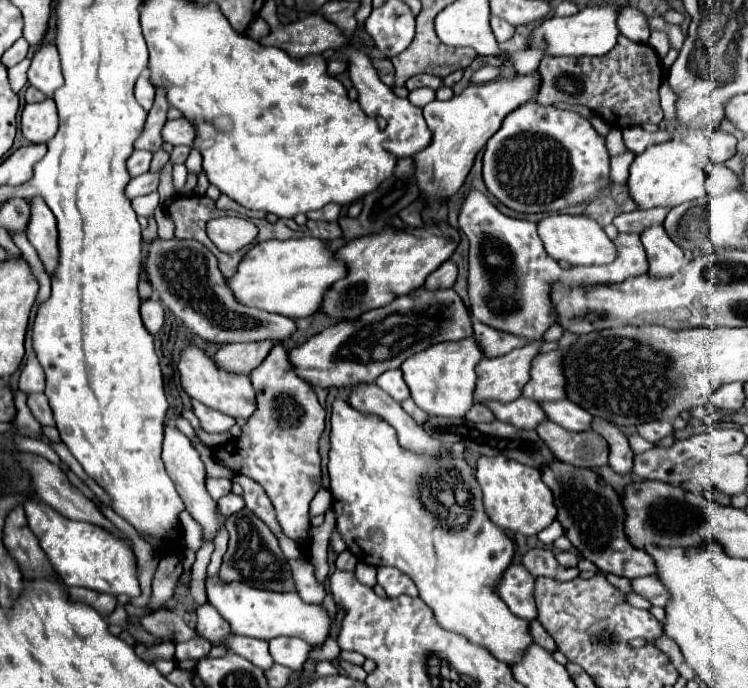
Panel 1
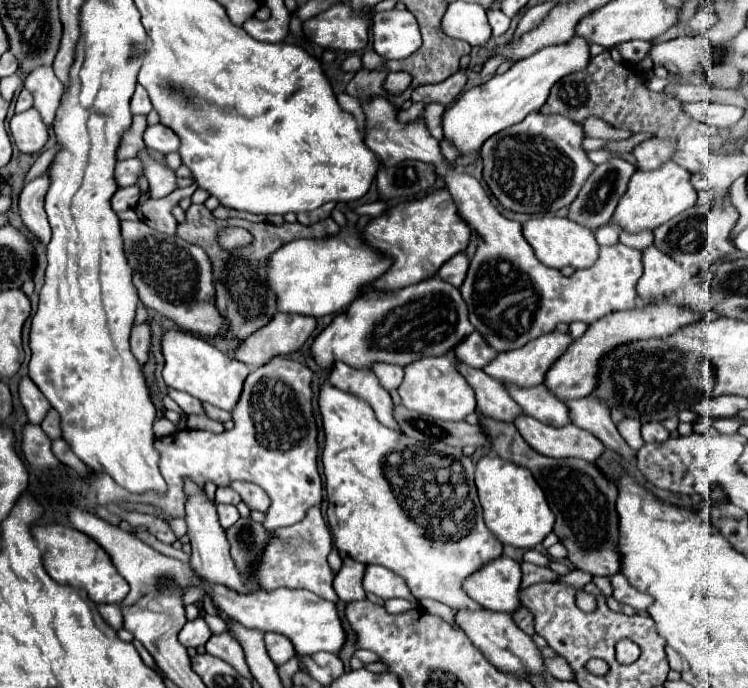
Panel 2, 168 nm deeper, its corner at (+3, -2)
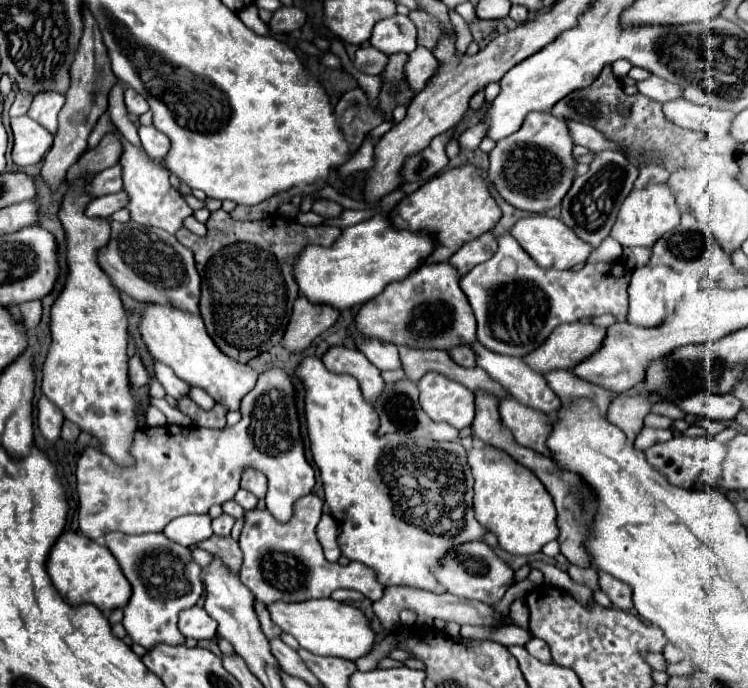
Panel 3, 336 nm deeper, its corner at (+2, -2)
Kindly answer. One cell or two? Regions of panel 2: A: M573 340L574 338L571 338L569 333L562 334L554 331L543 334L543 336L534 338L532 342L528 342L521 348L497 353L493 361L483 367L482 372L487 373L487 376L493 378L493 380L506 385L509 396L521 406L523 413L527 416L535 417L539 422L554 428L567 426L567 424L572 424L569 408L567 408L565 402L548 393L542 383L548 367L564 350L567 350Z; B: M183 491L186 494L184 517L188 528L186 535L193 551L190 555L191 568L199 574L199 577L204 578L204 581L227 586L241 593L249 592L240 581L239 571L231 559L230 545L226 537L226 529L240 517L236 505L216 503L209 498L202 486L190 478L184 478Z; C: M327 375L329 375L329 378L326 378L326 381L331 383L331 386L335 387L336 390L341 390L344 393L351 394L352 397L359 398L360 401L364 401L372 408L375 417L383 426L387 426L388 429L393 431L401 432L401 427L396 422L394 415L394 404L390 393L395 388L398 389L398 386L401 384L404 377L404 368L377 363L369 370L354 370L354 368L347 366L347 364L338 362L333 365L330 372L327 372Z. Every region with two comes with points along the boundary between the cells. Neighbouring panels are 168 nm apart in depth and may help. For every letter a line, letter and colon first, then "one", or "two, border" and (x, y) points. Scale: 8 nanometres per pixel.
A: two, border (541, 384), (538, 383), (531, 387), (506, 385)
B: two, border (216, 503), (218, 522), (225, 529)
C: two, border (372, 369), (378, 379), (378, 383), (389, 393)

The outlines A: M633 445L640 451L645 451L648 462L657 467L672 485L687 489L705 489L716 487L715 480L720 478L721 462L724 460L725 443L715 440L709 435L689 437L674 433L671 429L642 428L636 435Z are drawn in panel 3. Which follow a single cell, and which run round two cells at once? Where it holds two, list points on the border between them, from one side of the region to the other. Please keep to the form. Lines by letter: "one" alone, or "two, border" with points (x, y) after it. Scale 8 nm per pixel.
A: two, border (674, 433), (671, 438), (657, 442), (644, 450)

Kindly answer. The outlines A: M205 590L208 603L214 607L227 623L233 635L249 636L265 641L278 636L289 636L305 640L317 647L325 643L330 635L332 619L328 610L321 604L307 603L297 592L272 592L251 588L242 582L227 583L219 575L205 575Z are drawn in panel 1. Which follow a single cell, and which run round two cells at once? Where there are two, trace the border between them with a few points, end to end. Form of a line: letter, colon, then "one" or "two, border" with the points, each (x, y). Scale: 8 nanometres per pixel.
A: one

